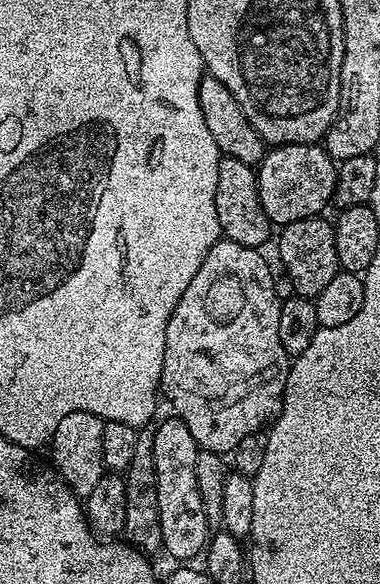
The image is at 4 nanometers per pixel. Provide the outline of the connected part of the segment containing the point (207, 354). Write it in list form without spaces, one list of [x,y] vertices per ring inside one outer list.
[[[226,240],[216,242],[215,247],[205,256],[201,268],[197,268],[197,276],[193,276],[193,280],[189,280],[189,288],[185,288],[177,308],[173,308],[173,316],[169,316],[167,321],[161,390],[164,395],[167,393],[167,398],[171,401],[172,408],[175,409],[172,411],[182,418],[189,428],[189,432],[193,432],[195,443],[205,450],[216,452],[234,451],[236,444],[241,440],[245,440],[245,436],[258,434],[264,427],[274,422],[283,407],[283,393],[287,387],[289,355],[281,344],[281,332],[277,332],[277,316],[279,315],[281,299],[275,295],[275,289],[273,288],[273,270],[267,267],[266,260],[259,254],[262,253],[253,246],[242,246],[236,242]]]

